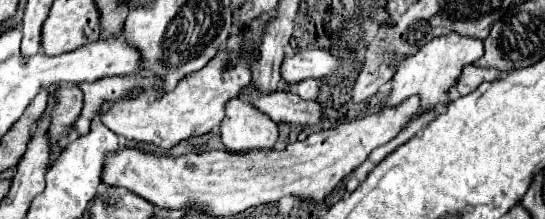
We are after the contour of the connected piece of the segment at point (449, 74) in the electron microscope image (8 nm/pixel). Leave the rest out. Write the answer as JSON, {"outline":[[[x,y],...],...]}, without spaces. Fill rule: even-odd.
{"outline":[[[450,32],[450,34],[444,34],[444,36],[438,36],[436,40],[430,40],[426,46],[422,46],[414,56],[408,56],[404,62],[398,64],[396,68],[396,74],[394,74],[394,86],[392,86],[392,92],[388,96],[388,106],[396,106],[400,104],[402,100],[410,98],[412,94],[418,94],[420,96],[420,102],[422,102],[422,108],[420,112],[424,110],[430,110],[438,104],[444,104],[446,102],[446,92],[448,88],[454,86],[454,80],[460,76],[460,70],[466,66],[466,64],[474,64],[480,56],[484,56],[484,42],[480,38],[470,38],[470,36],[462,36],[458,32]]]}

